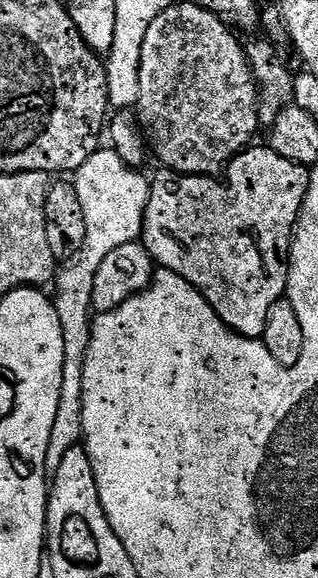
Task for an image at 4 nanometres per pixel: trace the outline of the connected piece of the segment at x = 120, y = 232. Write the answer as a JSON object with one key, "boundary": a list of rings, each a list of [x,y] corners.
{"boundary":[[[95,153],[81,164],[81,168],[74,171],[73,185],[77,196],[81,196],[81,209],[85,212],[85,244],[81,248],[79,257],[74,264],[58,271],[54,279],[55,294],[53,301],[57,308],[57,320],[61,320],[61,336],[65,336],[65,364],[63,365],[63,379],[61,380],[61,404],[57,408],[57,423],[83,421],[83,377],[85,376],[85,356],[89,352],[91,343],[91,305],[95,302],[95,277],[99,274],[99,269],[107,262],[110,254],[118,252],[122,246],[127,246],[130,242],[138,243],[143,232],[143,221],[145,220],[145,208],[149,204],[151,195],[151,182],[145,175],[134,166],[124,166],[114,164],[107,166],[107,162],[102,158],[102,153]]]}

